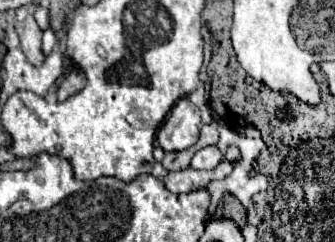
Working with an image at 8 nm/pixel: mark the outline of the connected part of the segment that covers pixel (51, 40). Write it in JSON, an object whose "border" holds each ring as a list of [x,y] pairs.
{"border":[[[52,29],[44,31],[44,37],[42,37],[42,53],[48,55],[56,45],[58,45],[58,37],[56,37],[56,33],[54,33]]]}

